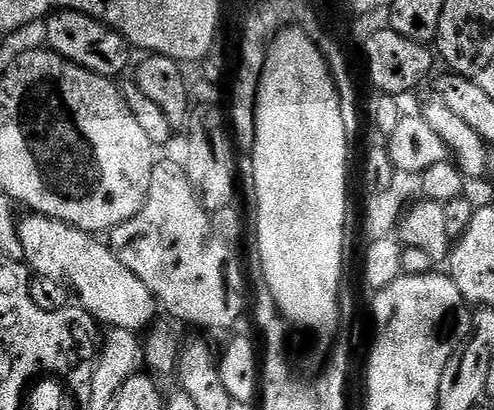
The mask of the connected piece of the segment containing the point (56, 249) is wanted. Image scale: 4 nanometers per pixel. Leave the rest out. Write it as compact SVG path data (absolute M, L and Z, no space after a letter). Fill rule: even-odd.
M32 214L18 226L18 250L20 246L19 253L23 261L28 263L33 275L41 274L60 286L69 286L76 293L75 301L105 327L133 332L147 331L158 318L158 303L155 296L150 292L150 288L146 288L146 284L142 284L142 280L138 280L138 276L134 276L134 272L130 272L130 268L126 268L126 264L122 264L122 260L118 260L111 245L104 243L103 246L100 240L97 235L88 234L85 230L75 230L65 222L45 218L43 214Z

